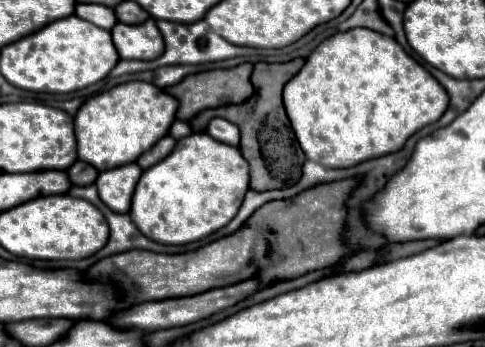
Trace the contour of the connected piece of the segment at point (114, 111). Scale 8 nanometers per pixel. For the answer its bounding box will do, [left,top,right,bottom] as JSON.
[74,82,178,172]

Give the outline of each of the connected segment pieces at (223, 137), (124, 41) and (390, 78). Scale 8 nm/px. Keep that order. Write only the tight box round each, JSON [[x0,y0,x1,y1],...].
[[206,118,240,146],[112,18,164,60],[284,28,448,168]]

